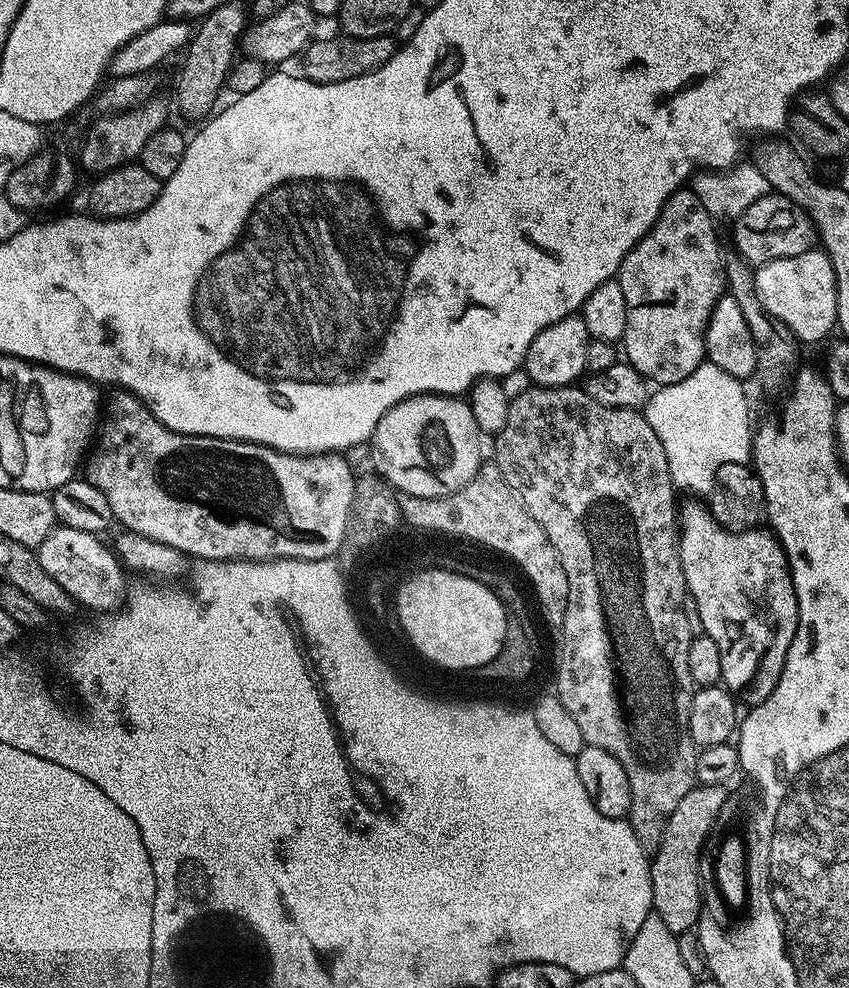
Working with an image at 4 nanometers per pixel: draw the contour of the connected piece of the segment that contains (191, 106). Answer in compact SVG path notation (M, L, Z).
M225 2L199 21L192 40L183 53L184 66L180 72L180 85L176 88L176 96L186 111L204 111L209 106L216 90L225 85L238 56L238 53L236 54L236 43L239 42L240 35L244 32L244 14L246 18L245 5L243 8L240 4Z

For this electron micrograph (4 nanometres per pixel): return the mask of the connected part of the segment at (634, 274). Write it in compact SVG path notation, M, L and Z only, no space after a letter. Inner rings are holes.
M691 190L678 191L668 199L652 229L633 246L630 254L626 256L620 267L618 279L622 286L622 294L626 294L626 330L624 331L622 347L624 347L625 354L628 355L625 356L627 363L634 365L644 376L645 380L653 385L663 386L674 382L682 382L682 378L690 378L690 374L694 374L694 370L698 370L698 366L705 363L704 331L714 306L726 292L726 264L723 259L720 261L720 244L716 241L715 226L717 225L714 223L714 219L706 212L698 197Z

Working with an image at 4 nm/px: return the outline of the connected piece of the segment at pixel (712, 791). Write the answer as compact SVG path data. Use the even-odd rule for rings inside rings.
M700 784L678 802L674 814L666 822L666 830L662 834L662 842L650 860L650 908L658 918L666 924L668 930L675 934L682 934L697 927L701 923L700 917L700 855L704 852L704 843L712 832L712 827L720 820L720 811L728 800L727 787L721 785Z

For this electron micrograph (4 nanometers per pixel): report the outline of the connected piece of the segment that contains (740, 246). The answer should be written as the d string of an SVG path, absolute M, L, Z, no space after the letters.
M769 194L758 198L752 206L747 206L739 217L731 221L732 244L737 248L739 259L752 266L759 266L766 262L774 262L778 258L794 258L798 254L809 251L817 239L816 230L812 220L799 208L793 200L779 194Z

